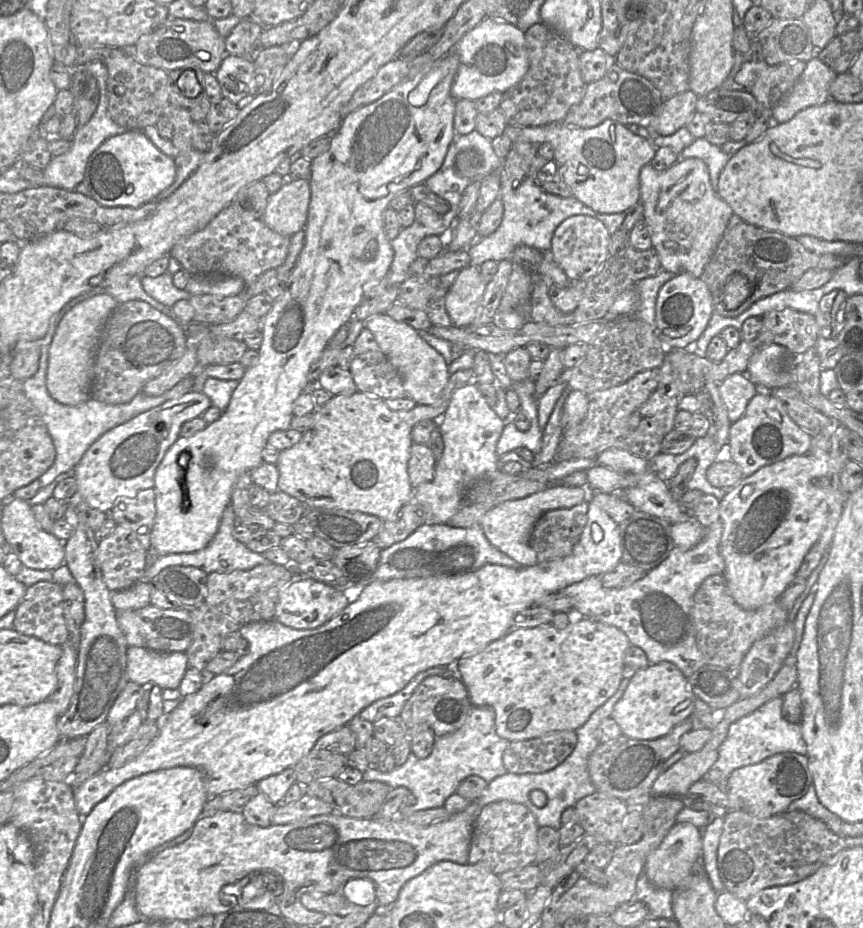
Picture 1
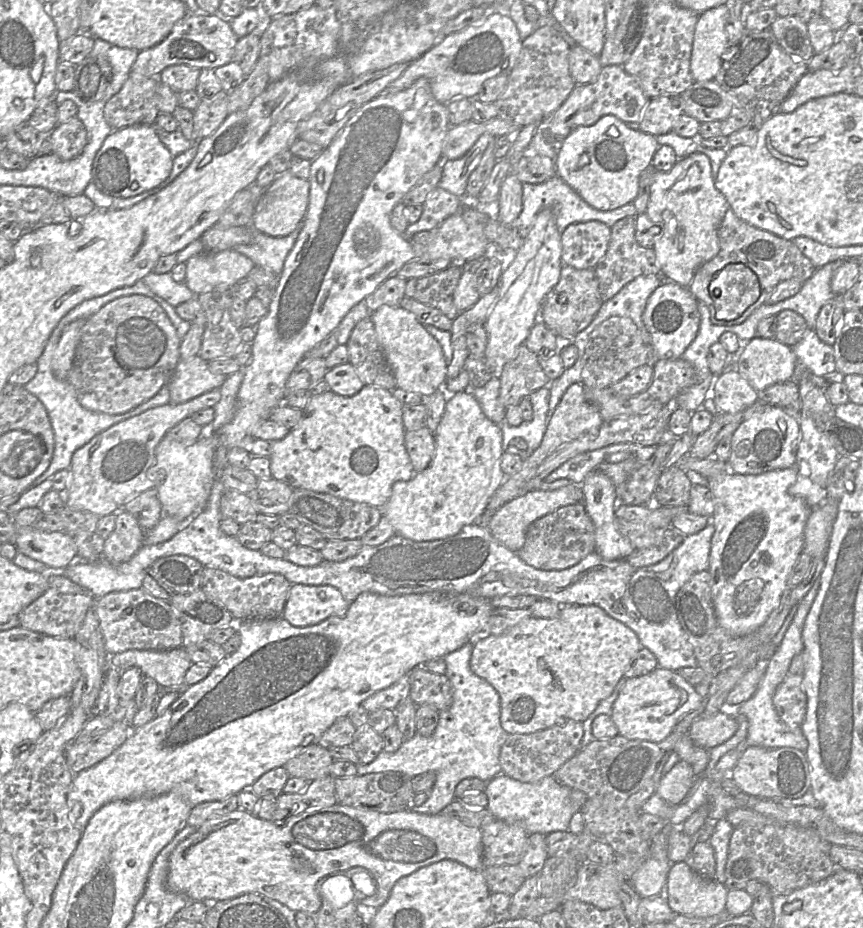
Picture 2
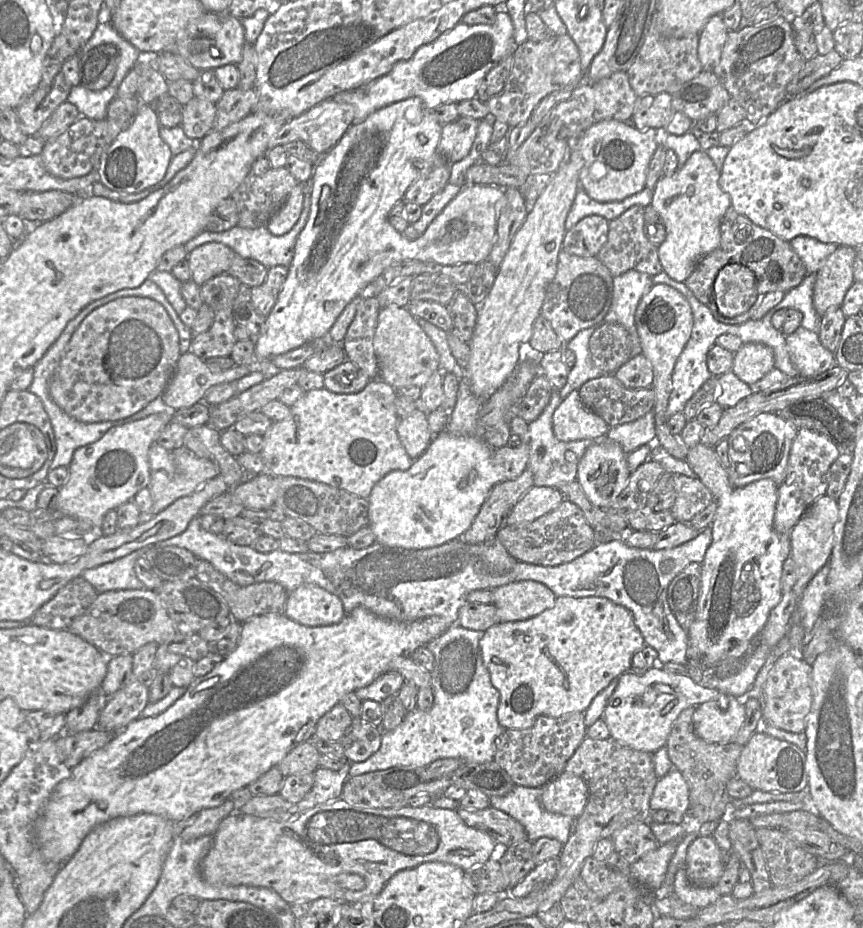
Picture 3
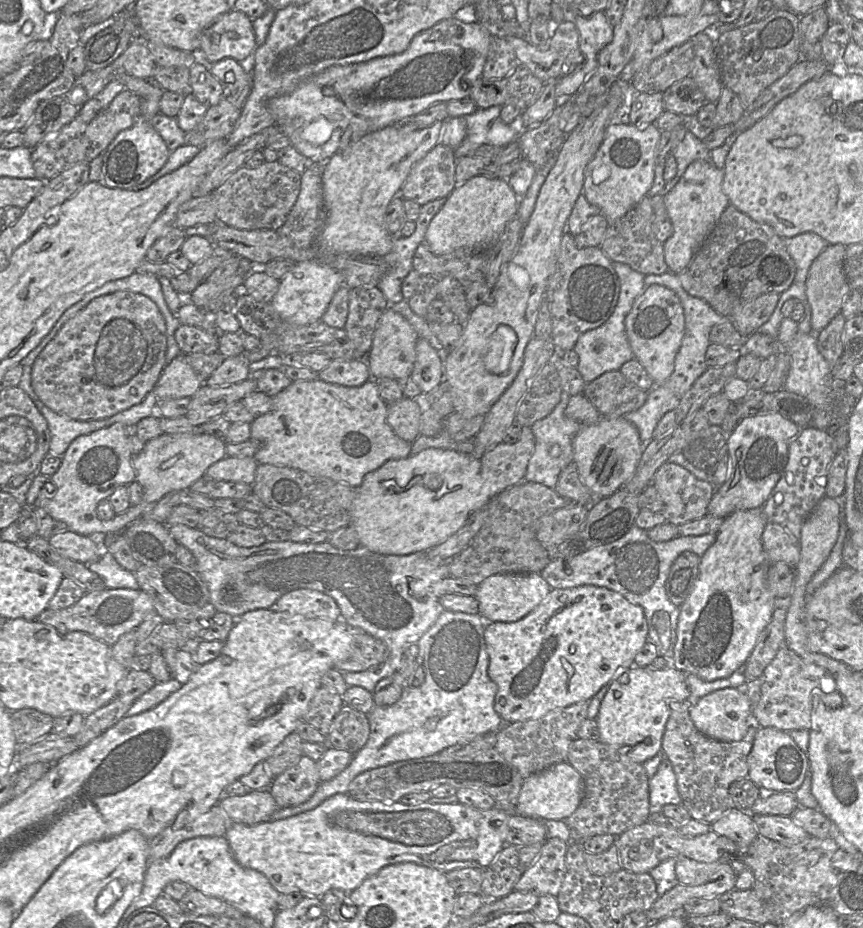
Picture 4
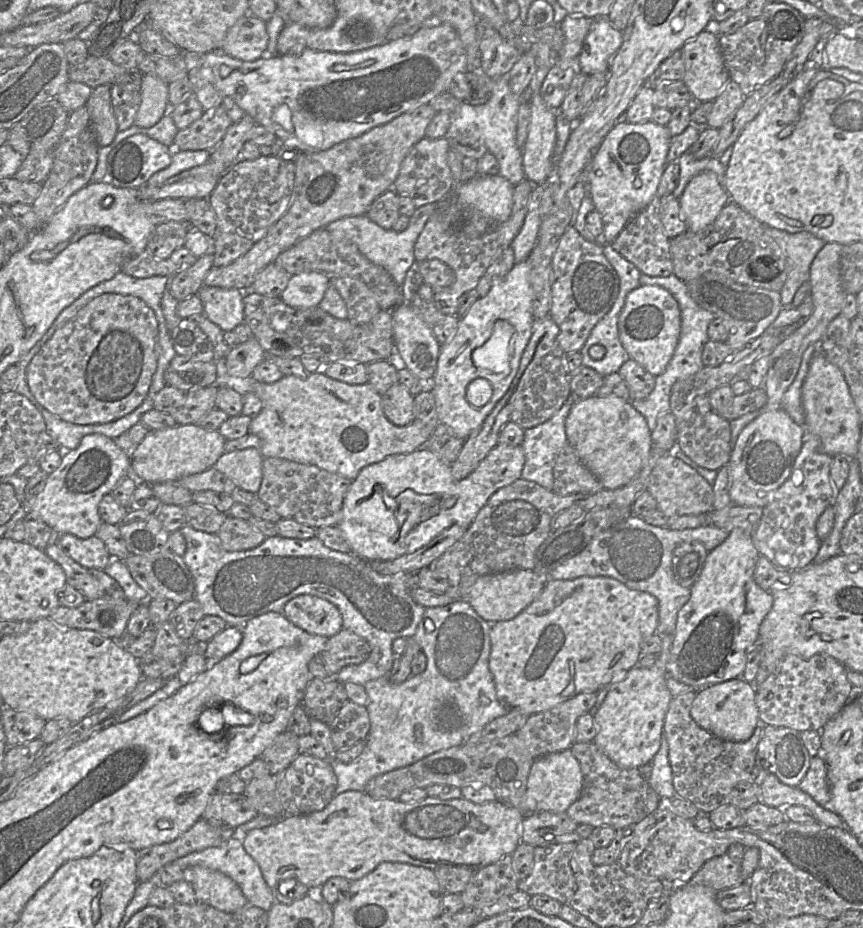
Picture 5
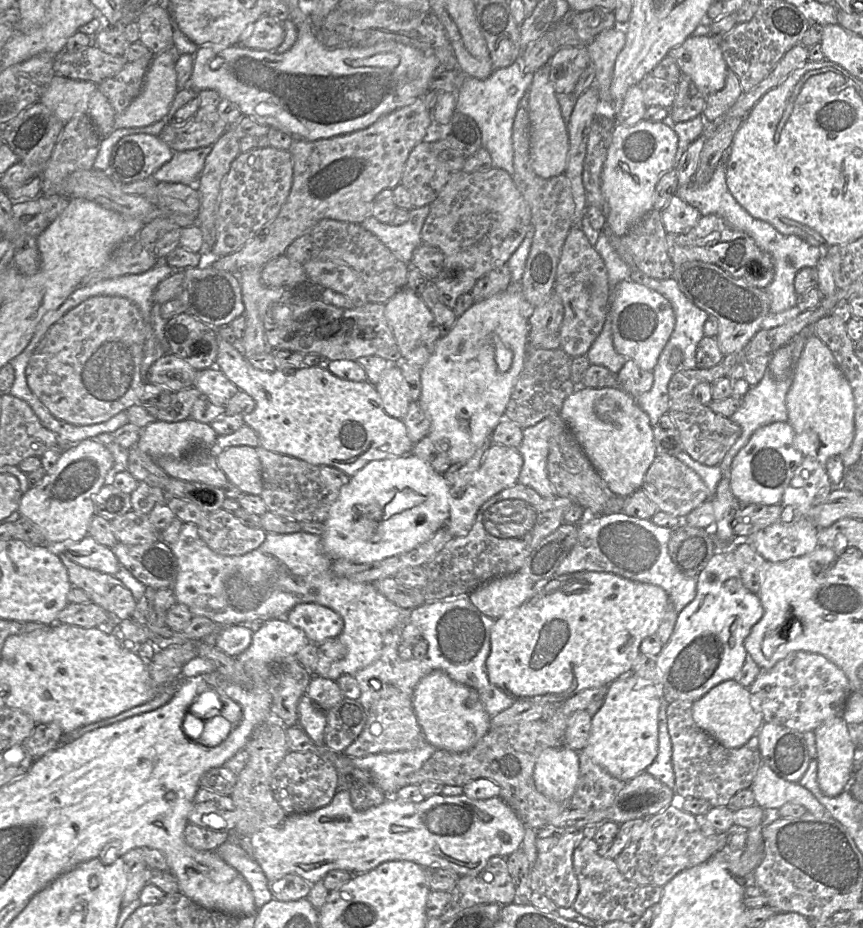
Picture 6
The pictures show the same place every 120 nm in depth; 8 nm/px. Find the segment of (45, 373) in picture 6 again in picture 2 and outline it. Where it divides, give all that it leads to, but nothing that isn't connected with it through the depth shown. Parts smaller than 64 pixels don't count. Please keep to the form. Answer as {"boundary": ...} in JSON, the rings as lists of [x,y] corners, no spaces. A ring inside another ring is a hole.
{"boundary":[[[140,294],[123,296],[109,302],[86,320],[67,381],[75,388],[83,408],[110,415],[124,414],[168,384],[180,360],[180,344],[176,328],[155,300]]]}

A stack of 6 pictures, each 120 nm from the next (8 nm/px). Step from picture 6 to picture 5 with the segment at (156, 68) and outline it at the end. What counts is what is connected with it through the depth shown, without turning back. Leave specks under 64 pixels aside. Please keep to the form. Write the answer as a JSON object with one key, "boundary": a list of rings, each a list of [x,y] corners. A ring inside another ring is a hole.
{"boundary":[[[145,74],[141,83],[141,101],[134,125],[154,126],[169,111],[168,84],[156,75]]]}

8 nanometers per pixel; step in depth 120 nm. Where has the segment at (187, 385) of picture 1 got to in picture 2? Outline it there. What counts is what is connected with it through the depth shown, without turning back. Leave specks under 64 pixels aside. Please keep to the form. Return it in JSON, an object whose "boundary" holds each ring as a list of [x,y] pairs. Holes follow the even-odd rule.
{"boundary":[[[105,294],[99,297],[88,299],[78,304],[66,315],[64,315],[52,331],[42,354],[37,360],[38,369],[36,375],[24,386],[30,393],[34,394],[45,406],[54,432],[55,443],[55,449],[49,467],[33,482],[33,484],[30,486],[31,488],[51,478],[56,472],[63,469],[69,469],[73,454],[82,446],[87,444],[96,435],[107,430],[115,424],[138,416],[149,409],[170,403],[169,388],[166,384],[152,398],[124,414],[110,415],[101,412],[94,412],[83,408],[80,405],[75,388],[67,380],[58,380],[54,376],[52,371],[52,358],[65,326],[78,319],[88,319],[90,316],[98,312],[103,306],[113,300],[114,297],[111,298],[111,294]]]}

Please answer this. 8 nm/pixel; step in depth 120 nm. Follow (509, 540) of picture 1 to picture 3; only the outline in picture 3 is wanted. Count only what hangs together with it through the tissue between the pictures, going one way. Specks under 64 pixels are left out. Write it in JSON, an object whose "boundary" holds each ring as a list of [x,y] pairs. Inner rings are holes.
{"boundary":[[[533,486],[511,509],[505,525],[526,525],[557,508],[564,499],[558,488]]]}

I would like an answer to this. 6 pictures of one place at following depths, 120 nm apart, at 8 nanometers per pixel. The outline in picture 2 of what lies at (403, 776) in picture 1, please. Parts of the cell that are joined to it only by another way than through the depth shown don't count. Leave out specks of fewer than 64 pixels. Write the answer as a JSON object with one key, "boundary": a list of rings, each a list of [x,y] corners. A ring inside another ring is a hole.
{"boundary":[[[470,641],[443,658],[447,665],[445,675],[453,689],[453,700],[449,708],[439,711],[439,722],[433,734],[424,737],[416,733],[412,738],[403,741],[396,752],[382,750],[371,763],[356,765],[359,776],[396,771],[415,777],[425,772],[434,772],[436,781],[430,796],[422,805],[406,809],[408,811],[438,814],[456,799],[455,789],[461,780],[477,777],[488,782],[502,772],[500,751],[509,733],[501,726],[499,693],[488,681],[471,670],[473,648],[474,641]]]}

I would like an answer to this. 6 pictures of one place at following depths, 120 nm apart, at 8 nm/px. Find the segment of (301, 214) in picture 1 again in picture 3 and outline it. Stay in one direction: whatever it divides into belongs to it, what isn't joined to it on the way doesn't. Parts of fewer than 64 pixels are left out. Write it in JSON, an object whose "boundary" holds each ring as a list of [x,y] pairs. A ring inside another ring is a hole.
{"boundary":[[[297,183],[289,194],[285,203],[271,216],[266,224],[269,232],[281,236],[289,232],[298,221],[304,201],[304,187]]]}

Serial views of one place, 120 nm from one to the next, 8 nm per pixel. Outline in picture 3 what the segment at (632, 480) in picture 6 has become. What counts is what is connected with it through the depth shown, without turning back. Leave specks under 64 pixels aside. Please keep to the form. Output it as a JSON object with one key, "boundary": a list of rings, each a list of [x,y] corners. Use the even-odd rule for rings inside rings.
{"boundary":[[[601,440],[588,447],[578,462],[576,480],[593,505],[602,509],[610,509],[616,498],[626,488],[630,474],[627,454],[622,447],[615,442]]]}

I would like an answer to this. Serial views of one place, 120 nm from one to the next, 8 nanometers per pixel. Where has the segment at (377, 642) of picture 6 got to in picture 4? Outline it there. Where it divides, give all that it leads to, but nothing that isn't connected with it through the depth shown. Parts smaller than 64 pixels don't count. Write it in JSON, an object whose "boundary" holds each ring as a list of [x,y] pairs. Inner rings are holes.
{"boundary":[[[184,524],[168,527],[170,535],[177,543],[188,548],[194,555],[197,572],[207,586],[210,603],[217,612],[228,613],[236,621],[247,612],[272,607],[290,591],[300,588],[313,589],[332,597],[337,602],[341,610],[341,620],[349,626],[360,628],[384,642],[390,651],[388,659],[362,672],[344,672],[343,678],[348,687],[359,686],[373,693],[379,681],[399,671],[405,648],[417,643],[444,610],[440,598],[446,594],[443,580],[451,577],[450,559],[433,559],[426,552],[406,555],[380,554],[362,546],[355,550],[343,550],[329,542],[267,541],[257,547],[244,548],[226,539],[210,537],[198,528],[190,528]]]}

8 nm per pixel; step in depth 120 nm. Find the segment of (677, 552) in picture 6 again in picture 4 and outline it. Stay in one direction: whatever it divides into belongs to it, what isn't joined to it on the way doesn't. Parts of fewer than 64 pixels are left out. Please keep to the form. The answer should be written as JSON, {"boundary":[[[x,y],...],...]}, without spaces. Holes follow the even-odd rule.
{"boundary":[[[684,551],[673,562],[665,590],[669,600],[681,607],[691,593],[699,574],[701,557],[692,551]]]}

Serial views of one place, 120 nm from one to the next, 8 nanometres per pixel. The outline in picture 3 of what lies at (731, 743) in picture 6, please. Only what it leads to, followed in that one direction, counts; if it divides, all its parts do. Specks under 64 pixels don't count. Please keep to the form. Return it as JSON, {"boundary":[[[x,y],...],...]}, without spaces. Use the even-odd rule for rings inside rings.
{"boundary":[[[724,696],[698,705],[692,716],[695,734],[709,743],[731,742],[745,720],[744,705],[736,697]]]}

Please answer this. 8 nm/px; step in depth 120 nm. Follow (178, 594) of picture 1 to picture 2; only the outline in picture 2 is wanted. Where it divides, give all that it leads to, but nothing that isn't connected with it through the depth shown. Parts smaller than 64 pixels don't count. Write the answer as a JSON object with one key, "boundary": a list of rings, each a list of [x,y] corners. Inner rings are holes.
{"boundary":[[[185,555],[157,559],[147,573],[170,594],[188,594],[201,589],[204,566]]]}

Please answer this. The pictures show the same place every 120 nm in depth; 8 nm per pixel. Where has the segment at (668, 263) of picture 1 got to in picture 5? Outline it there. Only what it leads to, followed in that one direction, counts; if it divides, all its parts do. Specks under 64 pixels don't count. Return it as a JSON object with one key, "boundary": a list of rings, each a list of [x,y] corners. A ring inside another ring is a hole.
{"boundary":[[[704,171],[694,176],[679,198],[680,218],[687,226],[686,231],[698,232],[710,225],[728,202],[730,196],[714,172]]]}

